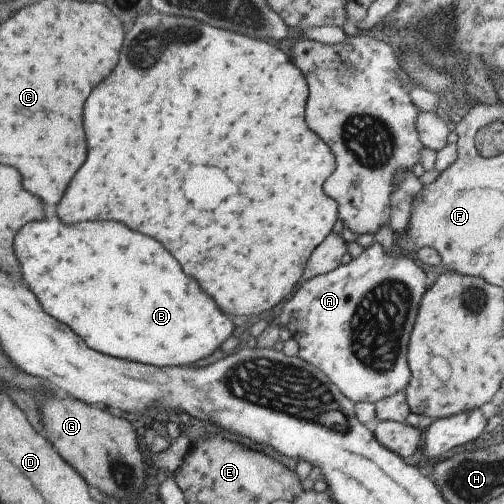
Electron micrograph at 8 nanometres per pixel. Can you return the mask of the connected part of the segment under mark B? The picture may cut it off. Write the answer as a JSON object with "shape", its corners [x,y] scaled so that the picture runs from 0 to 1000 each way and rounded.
{"shape":[[[103,433],[91,440],[67,438],[38,460],[30,476],[30,490],[32,500],[40,500],[40,516],[48,516],[48,548],[63,563],[63,571],[71,575],[79,595],[87,595],[87,611],[95,611],[95,619],[103,619],[103,627],[111,627],[115,635],[127,635],[147,659],[159,659],[159,667],[167,667],[167,675],[175,675],[175,683],[183,683],[183,690],[190,690],[194,698],[206,698],[206,702],[218,702],[230,710],[310,722],[317,730],[381,726],[381,722],[393,722],[397,714],[429,702],[444,687],[444,679],[464,663],[468,643],[464,643],[460,627],[452,627],[437,607],[429,615],[429,595],[405,571],[397,571],[393,556],[377,552],[365,540],[353,512],[345,512],[313,476],[262,456],[246,440],[167,440],[167,444],[139,448],[139,444],[127,444],[119,433]]]}

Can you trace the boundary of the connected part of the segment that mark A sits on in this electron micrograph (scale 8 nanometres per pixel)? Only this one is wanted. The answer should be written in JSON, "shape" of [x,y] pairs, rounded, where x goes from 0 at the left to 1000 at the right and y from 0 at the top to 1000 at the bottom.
{"shape":[[[742,480],[710,510],[702,510],[690,524],[675,526],[655,540],[641,546],[625,548],[611,554],[585,581],[583,591],[565,603],[563,619],[556,627],[558,647],[575,653],[575,663],[591,679],[595,687],[591,706],[607,712],[611,722],[623,730],[635,732],[649,748],[653,748],[665,764],[704,800],[744,800],[754,792],[778,786],[788,778],[802,774],[815,752],[812,722],[806,718],[806,687],[810,687],[810,671],[821,647],[821,631],[827,625],[827,611],[833,593],[847,577],[845,544],[841,536],[825,524],[821,512],[813,508],[782,508],[768,504],[754,482]]]}

